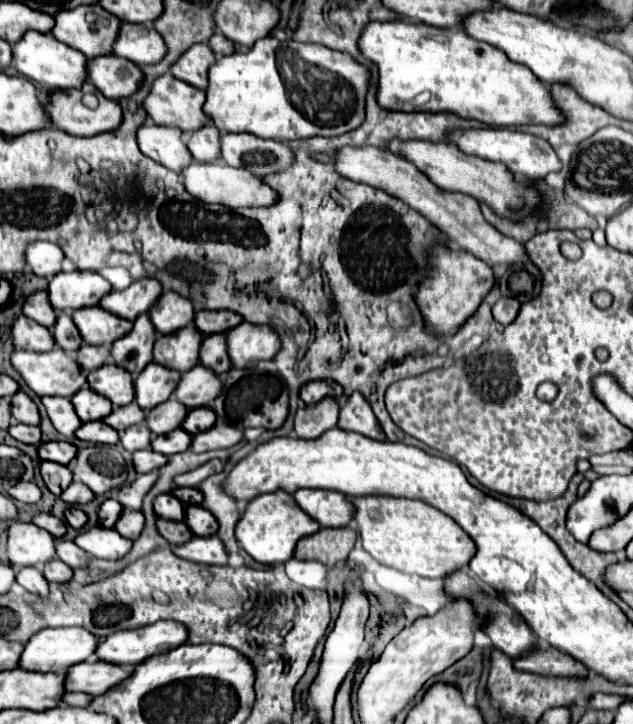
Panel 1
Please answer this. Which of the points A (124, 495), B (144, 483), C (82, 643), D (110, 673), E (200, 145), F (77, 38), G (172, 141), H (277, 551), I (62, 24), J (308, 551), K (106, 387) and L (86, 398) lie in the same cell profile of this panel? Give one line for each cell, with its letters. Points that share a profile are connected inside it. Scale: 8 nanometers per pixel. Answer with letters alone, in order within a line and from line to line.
A B
C
D
E
F I
G
H
J
K
L

